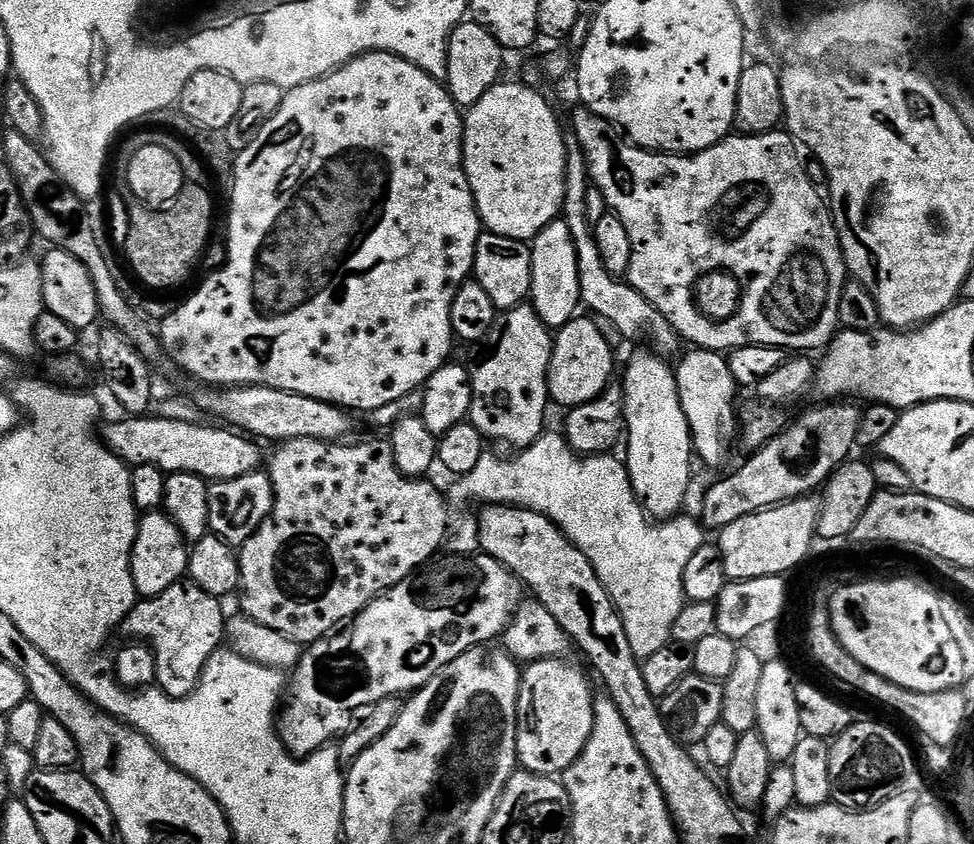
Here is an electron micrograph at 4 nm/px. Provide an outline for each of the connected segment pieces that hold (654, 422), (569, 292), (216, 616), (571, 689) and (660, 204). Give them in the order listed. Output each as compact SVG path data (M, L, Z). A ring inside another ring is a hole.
M651 350L636 352L624 372L622 387L626 444L628 440L626 463L632 479L632 489L649 517L660 522L670 520L673 516L681 515L680 507L683 506L684 499L688 496L688 487L692 484L692 460L694 464L692 431L686 422L686 414L682 414L682 402L678 398L678 382L673 365Z
M557 218L542 229L530 242L530 278L532 309L542 318L549 330L559 330L581 311L580 287L578 286L578 250L574 250L574 234L563 218Z
M181 582L162 594L141 599L124 619L122 632L128 638L147 642L156 659L156 684L176 700L188 696L198 686L206 662L221 651L226 640L226 611L217 597L206 594L196 584Z
M564 658L533 660L520 677L520 697L516 703L516 755L523 771L539 776L559 777L579 758L594 726L594 691L584 672Z
M580 106L577 107L577 112L572 116L572 128L570 128L571 133L575 135L582 150L584 151L584 157L588 163L588 179L598 190L602 190L602 194L606 198L609 209L619 218L622 222L622 226L626 226L626 234L630 234L630 266L628 267L628 274L626 277L627 283L632 285L634 290L638 290L638 294L642 294L642 298L646 298L646 302L650 302L658 310L658 314L662 314L662 318L666 318L666 322L670 322L670 326L673 330L680 335L681 341L685 345L691 346L692 348L705 348L711 352L719 352L721 354L731 354L735 348L741 348L742 346L750 346L751 344L761 344L762 346L770 346L771 348L783 348L785 350L812 350L808 348L820 348L823 349L825 346L832 343L832 337L836 335L838 331L838 325L840 319L838 318L838 298L842 298L842 290L846 283L846 265L844 262L844 252L840 249L840 236L836 232L836 221L832 218L832 213L830 211L829 205L826 203L825 197L822 195L820 197L820 192L818 189L812 185L812 180L808 177L808 172L806 169L800 165L800 156L796 153L796 148L798 149L797 141L793 140L791 135L787 131L777 130L775 132L767 132L766 134L758 134L757 136L745 136L743 134L732 134L727 138L720 140L714 146L710 146L706 150L701 152L693 152L691 154L673 154L671 152L657 152L655 150L649 150L646 148L641 148L631 142L626 142L626 137L617 128L616 125L610 123L606 118L601 116L595 116L590 109ZM711 272L728 272L734 278L736 278L742 288L743 292L741 294L740 308L737 310L732 317L728 320L712 320L710 317L705 316L702 309L699 308L696 303L696 297L694 295L694 289L698 280L700 280L704 275L708 275Z

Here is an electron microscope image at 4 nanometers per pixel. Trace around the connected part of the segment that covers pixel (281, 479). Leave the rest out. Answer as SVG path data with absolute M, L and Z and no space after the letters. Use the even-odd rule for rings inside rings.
M298 438L297 440L286 440L275 445L276 453L272 457L267 457L266 471L270 482L272 483L272 489L274 490L274 506L272 507L272 513L268 515L268 520L262 522L262 526L258 526L258 530L249 538L246 543L239 545L238 555L240 558L240 587L238 589L238 597L240 596L240 608L239 611L243 615L248 616L254 622L260 622L262 626L268 626L270 630L276 630L278 634L284 634L286 638L295 640L297 644L301 646L307 646L316 643L318 640L323 640L333 631L331 630L335 624L345 622L351 622L356 619L358 613L361 612L366 605L372 600L377 600L380 596L384 595L388 589L398 586L403 580L409 579L417 570L425 567L424 563L439 550L440 547L445 547L446 541L450 536L450 511L444 505L444 500L440 497L440 492L432 484L427 484L429 481L424 478L409 478L404 476L398 470L398 466L394 462L394 454L392 453L392 445L387 439L384 440L356 440L353 444L349 442L333 442L331 440L315 440L314 438Z

